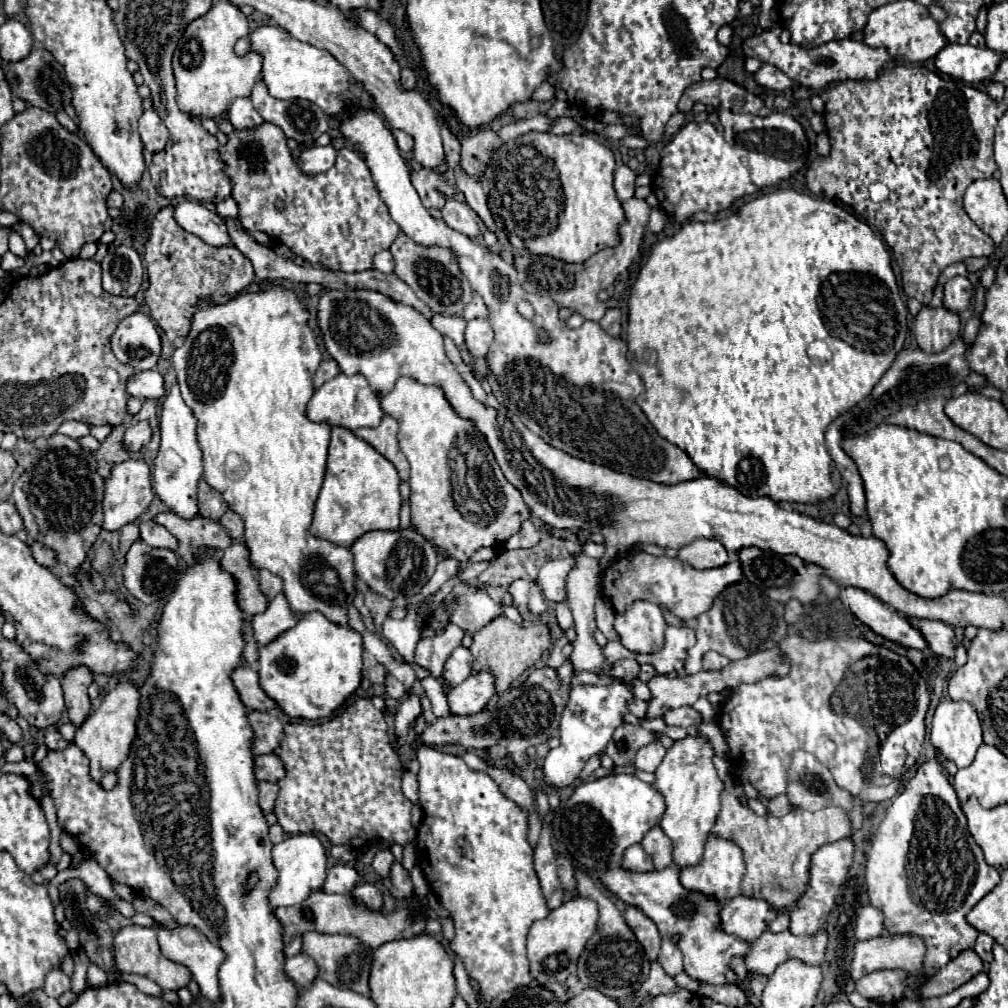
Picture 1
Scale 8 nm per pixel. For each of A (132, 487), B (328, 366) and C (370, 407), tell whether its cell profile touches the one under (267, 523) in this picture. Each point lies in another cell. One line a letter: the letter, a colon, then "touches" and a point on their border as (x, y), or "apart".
A: apart
B: touches (314, 374)
C: touches (308, 417)

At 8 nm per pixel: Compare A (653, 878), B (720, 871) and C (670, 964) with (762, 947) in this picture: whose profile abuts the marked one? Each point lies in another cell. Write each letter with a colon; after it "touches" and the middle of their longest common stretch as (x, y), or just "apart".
A: touches (748, 950)
B: apart
C: apart

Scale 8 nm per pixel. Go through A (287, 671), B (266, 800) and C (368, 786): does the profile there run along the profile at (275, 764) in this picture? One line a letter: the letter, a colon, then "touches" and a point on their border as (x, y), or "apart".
A: apart
B: touches (267, 781)
C: touches (284, 768)

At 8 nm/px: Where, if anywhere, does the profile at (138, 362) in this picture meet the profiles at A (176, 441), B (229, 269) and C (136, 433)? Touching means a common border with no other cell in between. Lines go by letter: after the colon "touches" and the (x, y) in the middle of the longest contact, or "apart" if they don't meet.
A: apart
B: touches (155, 324)
C: apart

